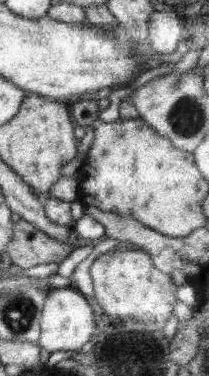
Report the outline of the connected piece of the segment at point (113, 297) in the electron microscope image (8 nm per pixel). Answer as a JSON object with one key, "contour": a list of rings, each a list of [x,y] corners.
{"contour":[[[122,250],[100,255],[90,266],[90,275],[95,298],[107,316],[119,316],[119,318],[129,316],[129,320],[135,320],[139,324],[143,322],[145,325],[160,324],[163,326],[173,316],[174,307],[179,301],[175,296],[178,286],[173,283],[170,275],[154,267],[149,253],[145,250]]]}

